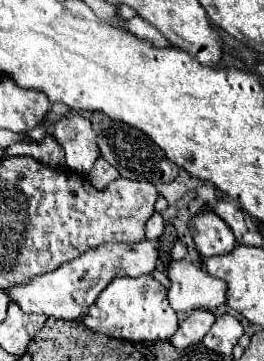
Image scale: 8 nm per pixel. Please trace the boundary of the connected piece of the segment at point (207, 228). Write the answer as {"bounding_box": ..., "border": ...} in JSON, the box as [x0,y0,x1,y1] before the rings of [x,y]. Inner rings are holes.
{"bounding_box":[191,210,235,258],"border":[[[203,210],[191,220],[191,236],[197,246],[197,252],[203,258],[227,254],[231,248],[235,248],[235,236],[213,210]]]}

